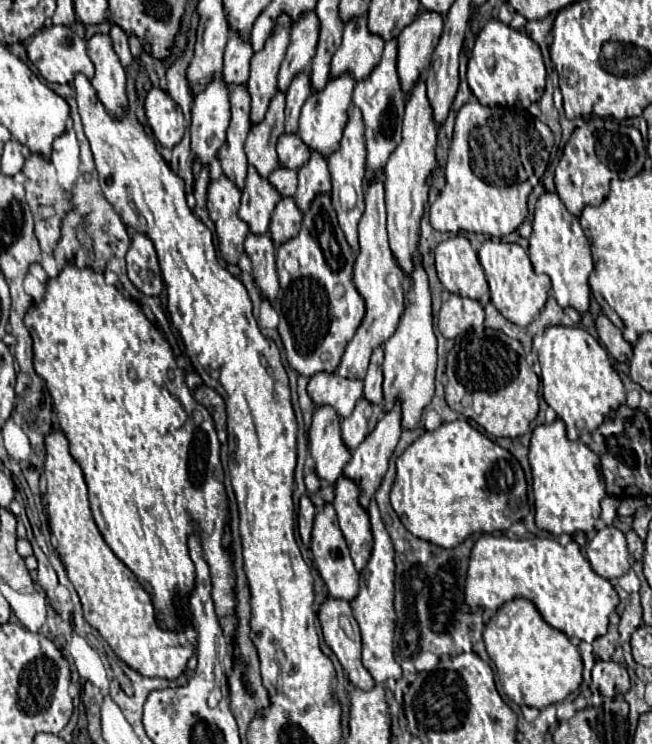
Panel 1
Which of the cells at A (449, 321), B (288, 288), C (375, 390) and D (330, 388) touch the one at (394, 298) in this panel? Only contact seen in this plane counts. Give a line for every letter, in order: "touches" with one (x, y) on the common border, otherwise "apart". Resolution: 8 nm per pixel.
A: apart
B: touches (363, 315)
C: touches (369, 361)
D: touches (348, 378)

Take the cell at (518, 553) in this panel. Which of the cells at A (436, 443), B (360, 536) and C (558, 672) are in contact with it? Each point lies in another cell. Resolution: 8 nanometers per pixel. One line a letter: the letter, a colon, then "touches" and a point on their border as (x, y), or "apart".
A: touches (494, 533)
B: apart
C: touches (539, 613)

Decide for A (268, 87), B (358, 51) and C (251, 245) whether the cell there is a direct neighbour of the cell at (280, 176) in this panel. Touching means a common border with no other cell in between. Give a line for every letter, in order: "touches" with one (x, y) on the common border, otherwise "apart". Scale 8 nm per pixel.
A: apart
B: apart
C: apart

